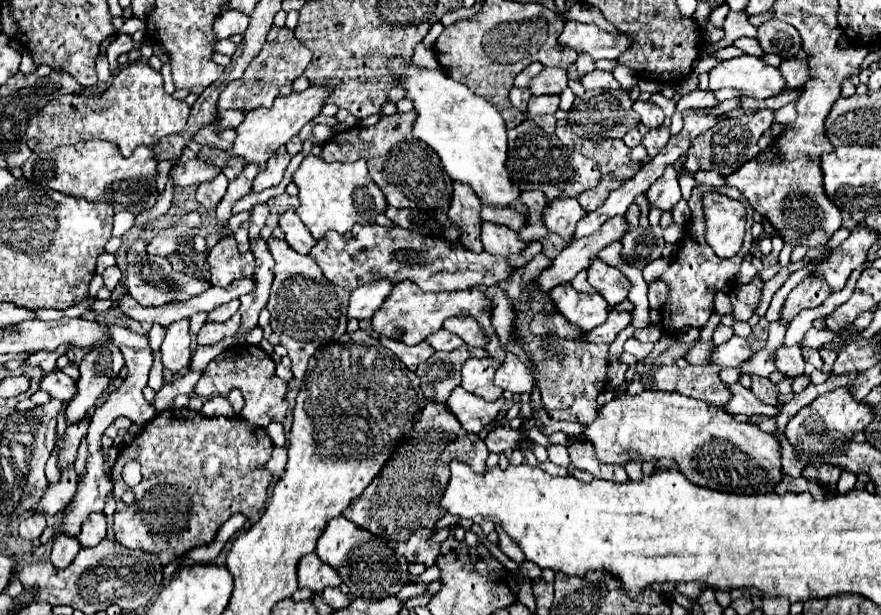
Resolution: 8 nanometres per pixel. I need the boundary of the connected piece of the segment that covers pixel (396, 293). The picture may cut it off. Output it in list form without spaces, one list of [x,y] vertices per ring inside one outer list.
[[[402,281],[402,283],[396,285],[396,289],[392,289],[392,297],[388,297],[388,301],[384,301],[384,305],[372,317],[372,327],[374,327],[376,333],[380,333],[388,339],[396,339],[396,341],[402,341],[406,345],[416,345],[416,343],[424,341],[428,335],[442,329],[442,323],[448,317],[452,317],[452,313],[468,313],[470,317],[474,317],[490,335],[490,343],[486,347],[490,357],[504,361],[506,351],[500,345],[498,335],[492,327],[492,303],[480,289],[452,291],[452,293],[426,293],[416,283]]]

